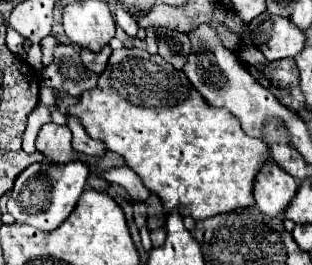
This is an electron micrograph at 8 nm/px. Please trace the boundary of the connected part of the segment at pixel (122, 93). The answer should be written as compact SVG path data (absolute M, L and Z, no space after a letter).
M135 47L113 51L105 71L99 75L97 87L83 93L79 103L67 107L67 113L79 119L91 139L103 141L109 151L121 155L143 185L159 195L167 213L181 205L179 213L183 217L203 221L225 211L253 205L253 179L269 155L269 147L261 139L247 137L231 113L207 105L185 73L173 69L161 55L151 55Z

